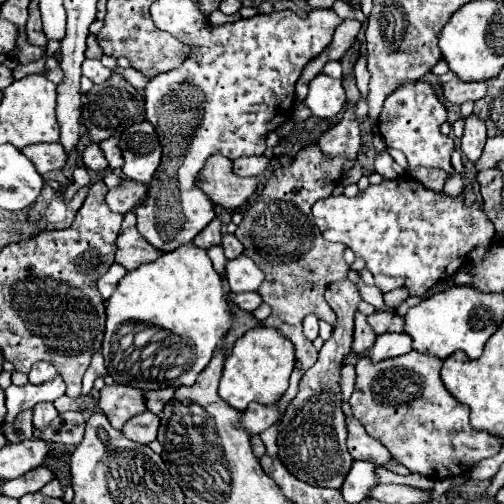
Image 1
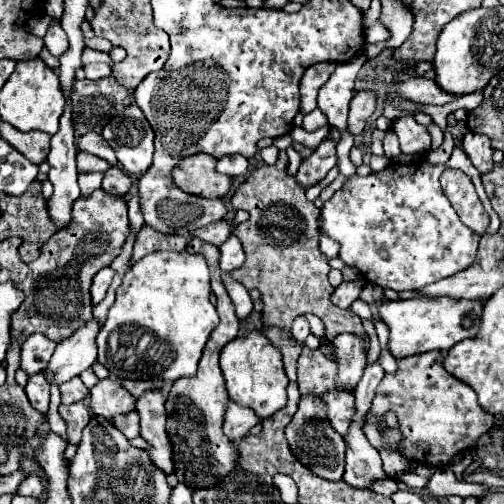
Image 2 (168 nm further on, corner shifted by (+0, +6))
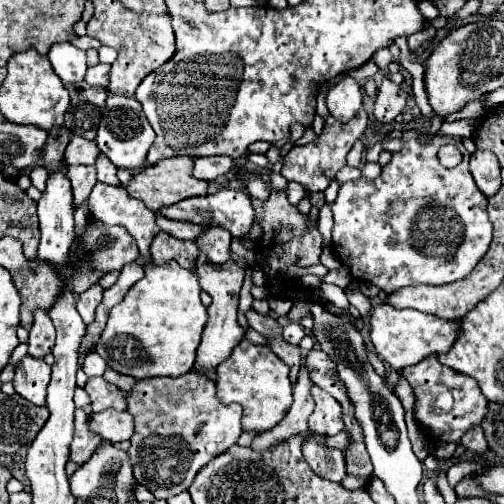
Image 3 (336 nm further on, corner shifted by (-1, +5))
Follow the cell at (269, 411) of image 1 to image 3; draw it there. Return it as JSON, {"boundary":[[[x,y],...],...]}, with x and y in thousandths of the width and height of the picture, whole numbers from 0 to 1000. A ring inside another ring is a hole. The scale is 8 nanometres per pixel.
{"boundary":[[[387,736],[347,752],[284,752],[252,780],[252,804],[252,815],[268,831],[268,863],[260,867],[256,891],[264,942],[312,990],[335,990],[367,974],[383,958],[387,938],[466,883],[482,859],[478,804],[438,800],[423,756]]]}

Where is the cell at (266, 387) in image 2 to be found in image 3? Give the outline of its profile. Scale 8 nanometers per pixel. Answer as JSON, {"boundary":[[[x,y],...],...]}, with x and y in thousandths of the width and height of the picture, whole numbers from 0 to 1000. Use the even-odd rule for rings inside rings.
{"boundary":[[[478,677],[458,704],[431,728],[431,788],[442,800],[474,800],[482,808],[482,851],[522,859],[546,847],[577,808],[573,728],[534,692]]]}

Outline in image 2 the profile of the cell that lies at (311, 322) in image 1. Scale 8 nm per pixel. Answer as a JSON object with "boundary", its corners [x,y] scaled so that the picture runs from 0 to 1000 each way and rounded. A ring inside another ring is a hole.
{"boundary":[[[591,627],[583,639],[579,639],[579,671],[591,675],[591,679],[603,679],[607,667],[615,663],[615,647],[611,647],[611,635],[603,627]]]}

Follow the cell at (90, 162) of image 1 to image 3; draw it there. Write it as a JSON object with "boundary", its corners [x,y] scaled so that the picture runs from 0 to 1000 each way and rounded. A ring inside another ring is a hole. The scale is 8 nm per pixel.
{"boundary":[[[149,327],[133,335],[133,351],[141,359],[145,399],[153,411],[177,391],[185,367],[192,363],[192,339],[185,339],[185,327]]]}

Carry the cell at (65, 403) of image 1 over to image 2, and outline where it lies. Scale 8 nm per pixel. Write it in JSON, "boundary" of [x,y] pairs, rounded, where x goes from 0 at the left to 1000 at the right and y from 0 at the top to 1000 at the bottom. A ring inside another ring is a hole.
{"boundary":[[[151,798],[139,806],[119,806],[119,825],[131,833],[135,841],[135,873],[139,881],[155,885],[159,869],[163,869],[163,853],[171,849],[171,841],[179,837],[179,813],[167,798]]]}

